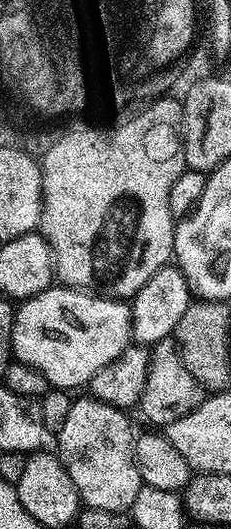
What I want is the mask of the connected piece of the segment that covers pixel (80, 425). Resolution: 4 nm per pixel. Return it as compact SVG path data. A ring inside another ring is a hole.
M74 397L70 401L65 419L60 426L56 427L57 447L55 447L55 453L57 459L63 464L67 476L71 476L72 483L76 486L78 499L85 506L103 508L113 513L128 511L135 504L135 496L139 496L143 485L133 459L135 429L133 430L132 424L129 423L130 415L95 397L84 397Z

